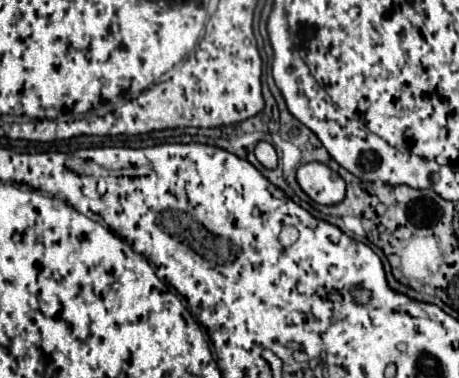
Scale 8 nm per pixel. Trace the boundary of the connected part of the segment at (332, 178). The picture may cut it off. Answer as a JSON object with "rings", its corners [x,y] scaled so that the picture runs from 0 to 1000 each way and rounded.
{"rings":[[[671,429],[658,434],[645,455],[654,497],[688,534],[706,545],[723,545],[749,529],[754,487],[736,455],[719,450],[710,434]]]}

